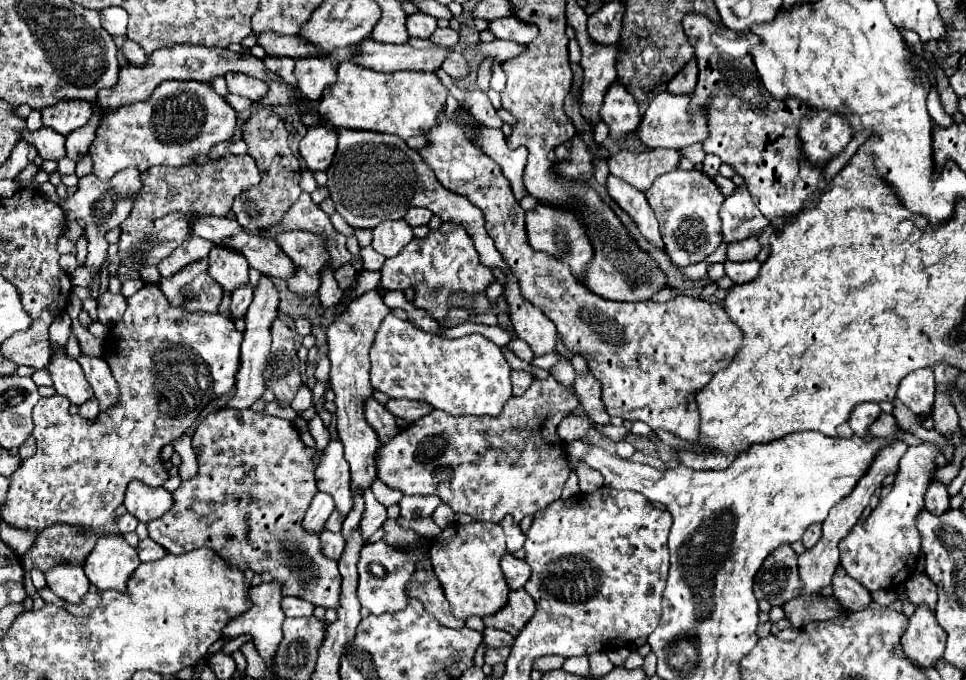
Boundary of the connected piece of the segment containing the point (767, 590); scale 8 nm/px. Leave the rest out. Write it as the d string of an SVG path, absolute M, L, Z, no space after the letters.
M780 545L756 573L754 593L770 605L784 605L796 597L798 587L798 553L790 545Z

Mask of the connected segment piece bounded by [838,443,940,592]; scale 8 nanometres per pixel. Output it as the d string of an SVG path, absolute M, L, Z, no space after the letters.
M934 443L908 447L906 455L900 459L894 489L888 495L884 495L878 507L870 513L870 517L864 523L856 525L838 545L840 565L856 581L864 583L870 592L889 588L892 583L896 587L899 581L904 583L916 567L916 557L920 553L920 533L914 521L916 515L924 509L924 491L932 481L934 457L938 453L940 447Z

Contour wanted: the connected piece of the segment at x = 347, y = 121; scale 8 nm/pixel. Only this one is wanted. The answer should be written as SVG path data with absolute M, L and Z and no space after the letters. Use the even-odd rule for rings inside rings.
M344 61L338 67L338 81L324 91L318 113L334 127L368 129L378 133L392 133L402 139L412 135L426 135L428 129L440 123L440 113L446 109L450 89L442 85L436 73L420 71L396 71L384 75L368 71L352 61Z

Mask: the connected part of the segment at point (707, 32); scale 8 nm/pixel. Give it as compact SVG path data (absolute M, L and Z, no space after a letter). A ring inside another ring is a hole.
M688 15L682 25L694 47L700 71L692 93L692 107L706 105L708 115L710 135L702 143L704 153L718 155L722 163L728 163L734 173L744 179L760 213L770 225L780 227L802 209L808 195L816 193L824 175L822 171L812 171L812 167L800 163L800 139L796 139L796 129L800 129L800 119L808 115L808 105L800 99L792 99L790 107L788 101L774 101L764 91L752 55L744 53L738 57L736 53L738 33L712 23L704 15Z

